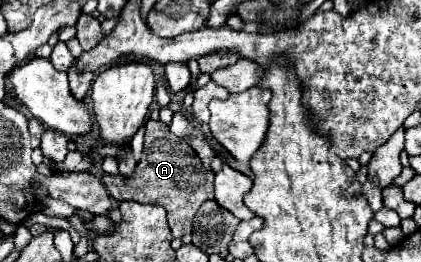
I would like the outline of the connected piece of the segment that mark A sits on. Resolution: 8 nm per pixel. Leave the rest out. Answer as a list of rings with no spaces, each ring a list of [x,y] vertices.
[[[147,120],[145,122],[145,150],[143,158],[137,164],[137,170],[131,178],[125,180],[125,176],[117,174],[103,174],[103,184],[109,190],[111,198],[123,202],[123,200],[135,200],[143,204],[159,204],[167,210],[167,220],[171,226],[171,232],[175,238],[181,238],[185,234],[191,234],[193,216],[197,214],[199,206],[213,198],[213,178],[215,174],[205,170],[201,166],[201,160],[197,158],[197,152],[183,142],[183,138],[177,138],[171,134],[169,126],[163,122]]]

